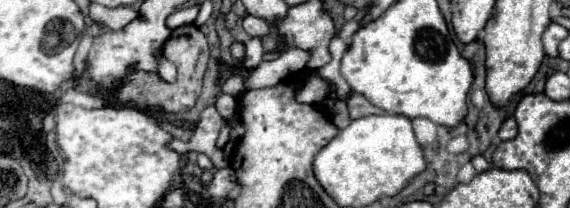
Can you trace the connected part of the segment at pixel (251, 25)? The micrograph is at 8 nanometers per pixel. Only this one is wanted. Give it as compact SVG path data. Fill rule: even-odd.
M244 16L242 20L242 28L250 34L250 36L266 36L268 34L268 24L262 18L256 16Z

